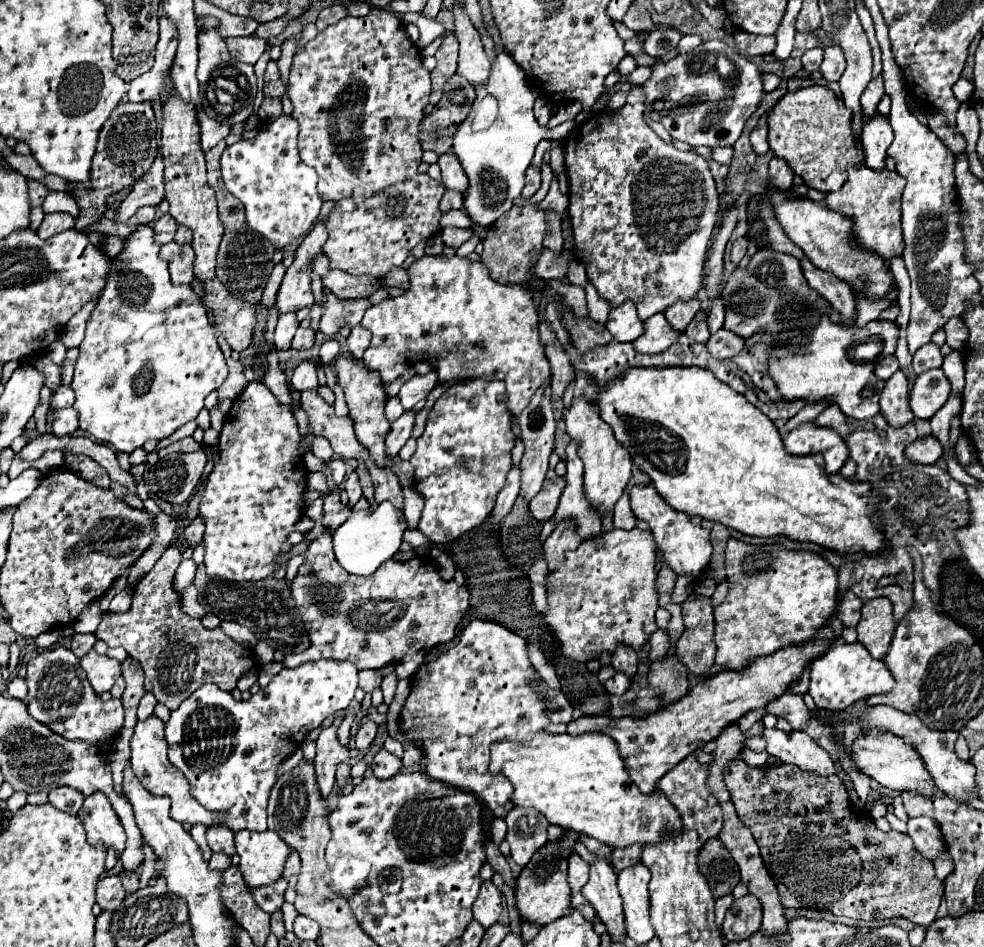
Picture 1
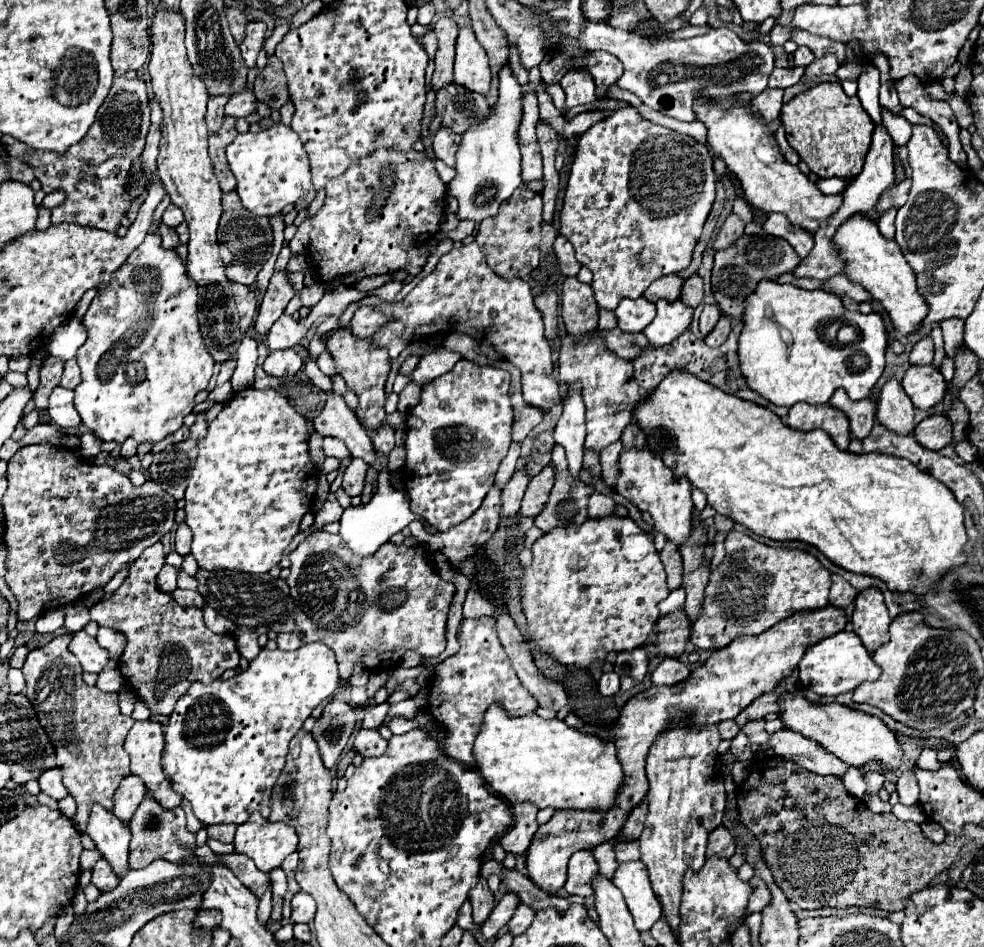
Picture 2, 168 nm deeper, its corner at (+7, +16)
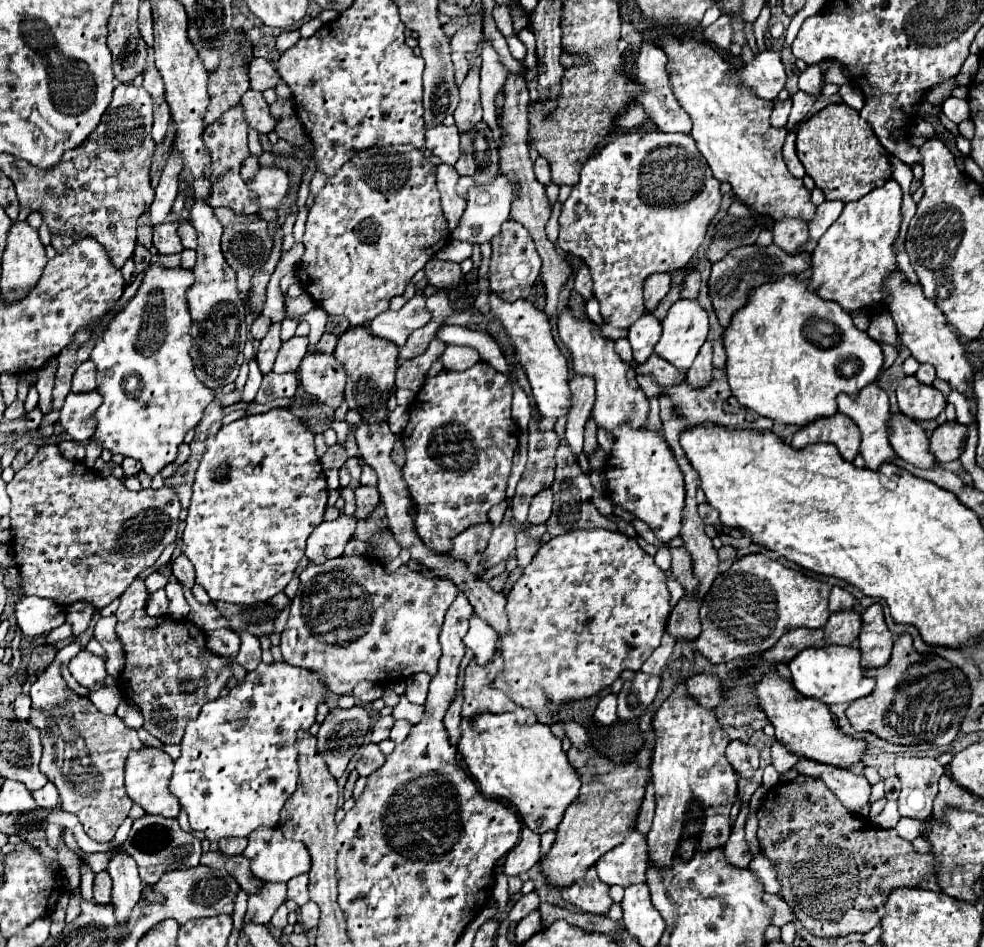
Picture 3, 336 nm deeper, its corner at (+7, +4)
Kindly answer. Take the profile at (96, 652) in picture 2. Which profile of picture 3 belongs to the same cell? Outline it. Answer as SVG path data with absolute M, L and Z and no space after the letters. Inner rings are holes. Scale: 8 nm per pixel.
M81 650L81 652L69 662L69 670L71 670L73 678L75 678L81 686L89 688L91 692L97 690L97 688L101 688L105 676L107 676L105 662L103 662L99 656L87 652L87 650Z

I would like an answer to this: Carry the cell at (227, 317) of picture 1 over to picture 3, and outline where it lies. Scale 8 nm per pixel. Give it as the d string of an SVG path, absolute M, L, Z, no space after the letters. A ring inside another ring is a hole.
M259 314L259 316L255 318L253 326L251 326L251 334L253 334L253 338L255 338L255 340L261 340L261 338L269 332L269 326L271 326L271 320L269 320L267 316Z

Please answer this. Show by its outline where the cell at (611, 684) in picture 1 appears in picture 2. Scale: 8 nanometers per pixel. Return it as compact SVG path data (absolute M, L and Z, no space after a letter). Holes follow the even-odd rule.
M605 672L599 680L599 692L603 696L613 696L619 690L619 676L615 672Z

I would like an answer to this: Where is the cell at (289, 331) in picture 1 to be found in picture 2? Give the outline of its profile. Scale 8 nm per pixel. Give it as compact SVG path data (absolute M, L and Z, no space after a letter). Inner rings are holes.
M281 314L279 320L273 324L273 328L267 334L267 346L271 350L285 350L295 346L297 342L303 340L303 336L307 334L307 326L299 324L297 320L293 320L293 316L289 314Z

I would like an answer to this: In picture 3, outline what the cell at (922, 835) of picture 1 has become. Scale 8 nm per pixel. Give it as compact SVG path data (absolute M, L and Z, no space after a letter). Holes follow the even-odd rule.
M899 756L895 760L895 774L901 780L901 816L927 820L933 812L933 800L937 796L937 782L943 774L943 766L939 766L935 758Z

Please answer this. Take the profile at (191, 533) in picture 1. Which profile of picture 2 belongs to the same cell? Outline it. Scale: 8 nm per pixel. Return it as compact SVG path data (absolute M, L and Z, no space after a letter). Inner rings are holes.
M179 522L177 530L175 530L175 550L181 556L185 556L185 554L189 554L189 544L191 544L191 532L185 522Z

